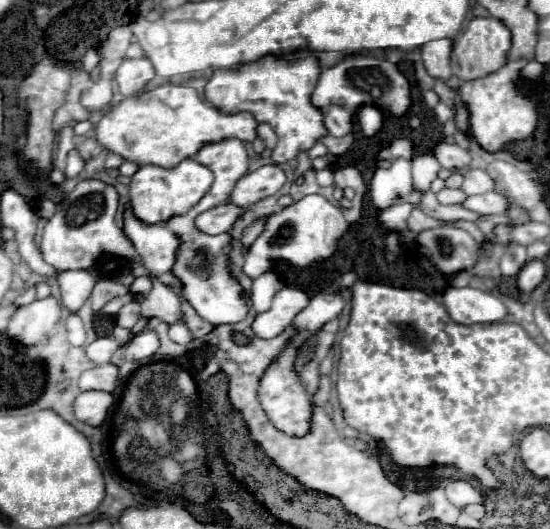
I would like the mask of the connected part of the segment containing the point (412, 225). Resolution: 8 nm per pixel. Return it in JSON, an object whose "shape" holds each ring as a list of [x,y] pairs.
{"shape":[[[413,209],[411,215],[409,215],[409,229],[417,231],[417,233],[425,231],[425,229],[431,229],[435,225],[445,225],[445,223],[441,223],[441,221],[429,217],[429,215],[425,215],[421,209]]]}

